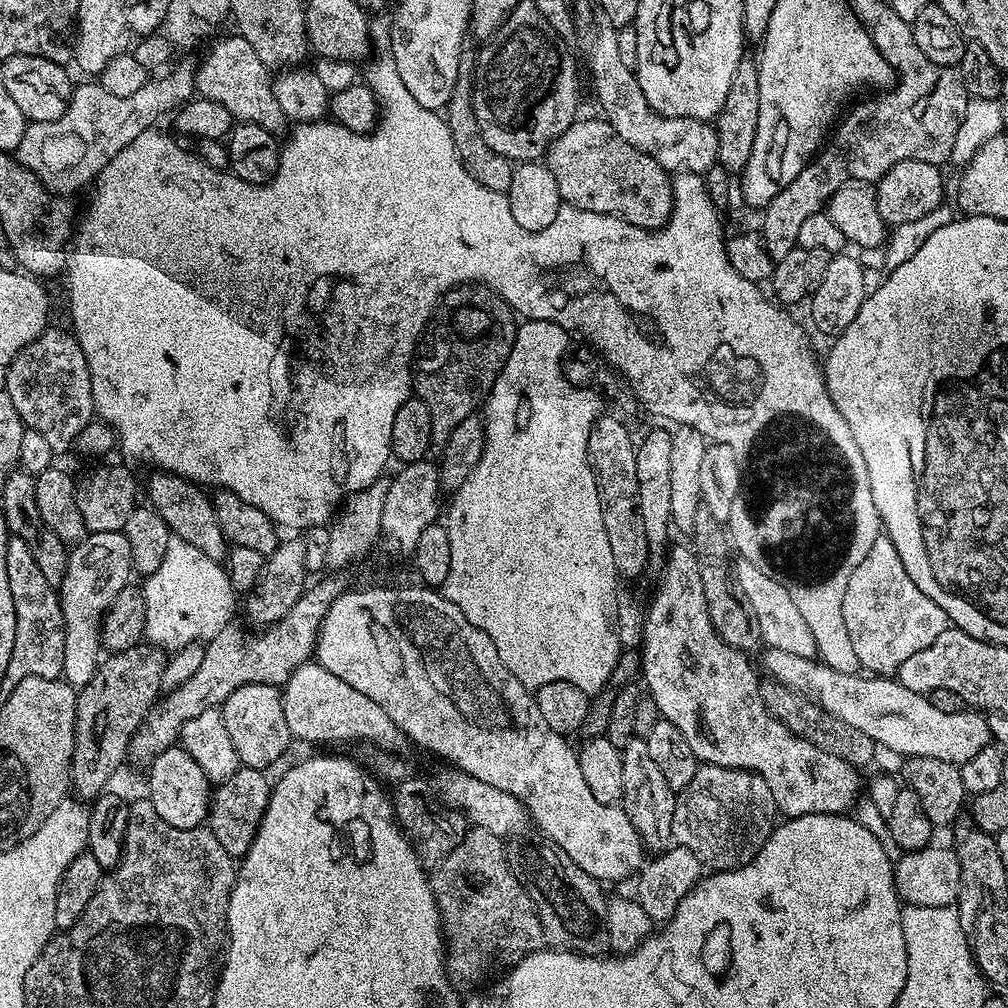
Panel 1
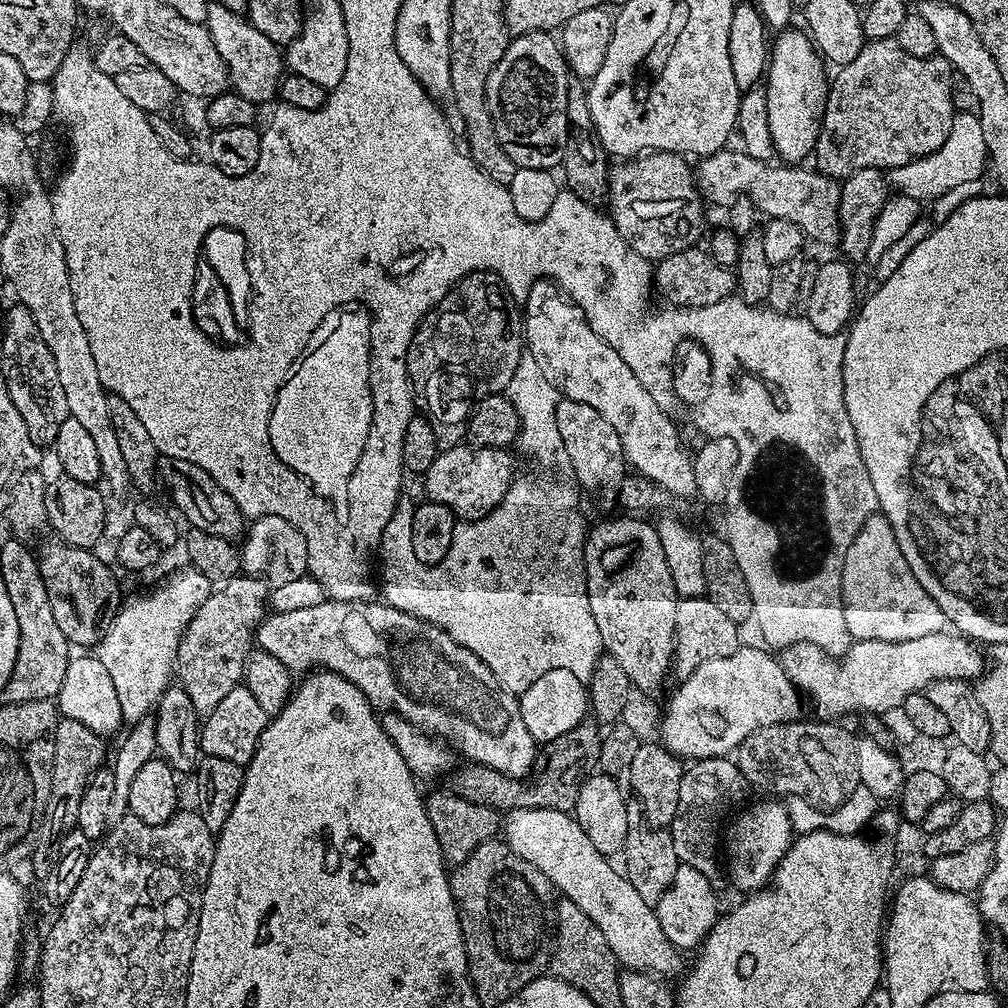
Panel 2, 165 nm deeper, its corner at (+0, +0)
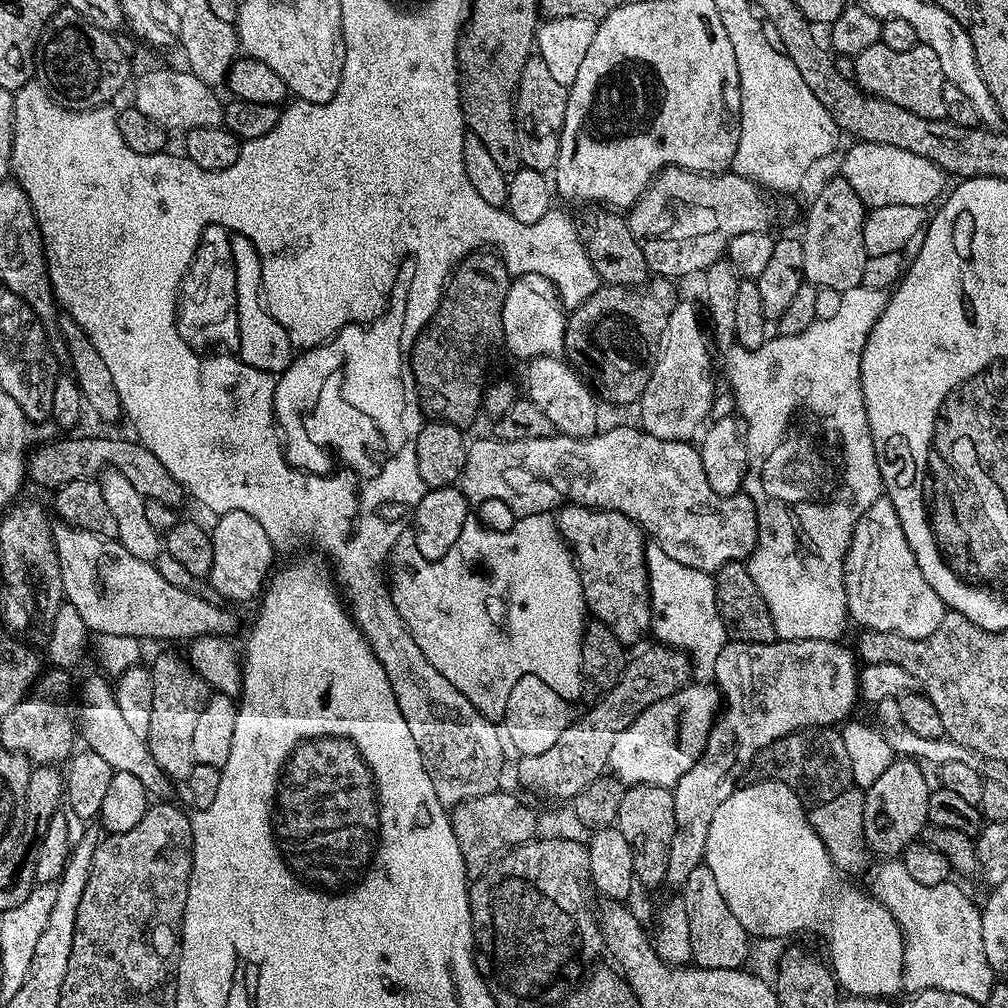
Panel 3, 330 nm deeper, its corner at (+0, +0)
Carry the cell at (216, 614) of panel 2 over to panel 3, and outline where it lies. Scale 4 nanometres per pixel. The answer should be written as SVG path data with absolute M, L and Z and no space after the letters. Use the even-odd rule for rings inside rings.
M164 652L150 664L153 710L146 741L149 753L172 782L187 781L197 764L194 758L194 730L210 695L208 683L181 657L180 660L172 652Z

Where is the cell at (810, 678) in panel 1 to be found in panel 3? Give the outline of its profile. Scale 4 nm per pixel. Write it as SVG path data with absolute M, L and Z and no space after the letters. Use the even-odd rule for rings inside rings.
M690 682L678 694L654 702L654 706L642 710L642 714L614 738L614 750L608 755L611 775L625 786L653 784L675 788L678 778L698 762L721 708L720 689L708 682Z

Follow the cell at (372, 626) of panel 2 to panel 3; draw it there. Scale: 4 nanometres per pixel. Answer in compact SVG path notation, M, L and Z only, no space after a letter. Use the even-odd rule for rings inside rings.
M56 522L51 525L52 544L56 548L56 557L58 558L58 566L62 570L62 586L64 587L65 601L74 610L78 610L78 615L82 617L82 622L86 622L89 633L105 636L106 634L118 634L119 636L135 636L148 640L184 640L191 641L197 636L223 636L225 638L235 637L236 632L236 616L232 612L223 612L216 604L211 604L208 600L203 600L200 596L195 596L196 592L192 590L179 589L178 586L172 586L162 578L162 574L157 570L155 563L147 560L139 560L134 558L134 554L130 554L130 550L126 550L126 546L122 546L120 541L107 540L105 536L98 534L90 534L81 528L71 528L69 524Z

